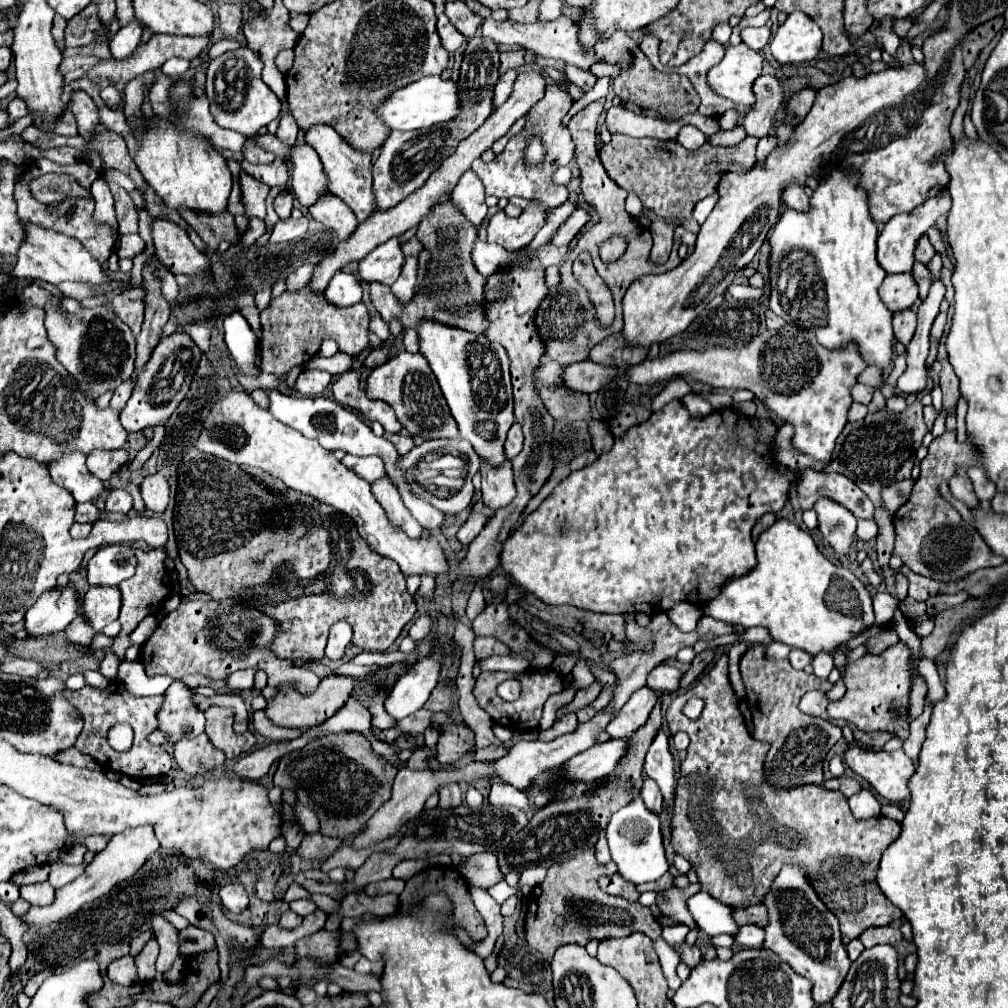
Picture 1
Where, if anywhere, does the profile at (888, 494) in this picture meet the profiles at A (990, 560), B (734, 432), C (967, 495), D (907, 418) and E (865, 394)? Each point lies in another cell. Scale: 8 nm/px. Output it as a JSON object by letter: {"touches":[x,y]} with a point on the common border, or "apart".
{"A":{"touches":[908,500]},"B":"apart","C":"apart","D":{"touches":[886,486]},"E":"apart"}

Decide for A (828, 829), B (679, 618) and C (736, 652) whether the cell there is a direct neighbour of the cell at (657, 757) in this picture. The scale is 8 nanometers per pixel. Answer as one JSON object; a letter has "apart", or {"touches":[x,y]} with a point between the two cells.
{"A":{"touches":[674,796]},"B":"apart","C":"apart"}

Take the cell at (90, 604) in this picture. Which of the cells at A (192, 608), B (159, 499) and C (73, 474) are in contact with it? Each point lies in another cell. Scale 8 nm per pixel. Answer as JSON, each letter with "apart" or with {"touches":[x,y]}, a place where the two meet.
{"A":"apart","B":"apart","C":"apart"}

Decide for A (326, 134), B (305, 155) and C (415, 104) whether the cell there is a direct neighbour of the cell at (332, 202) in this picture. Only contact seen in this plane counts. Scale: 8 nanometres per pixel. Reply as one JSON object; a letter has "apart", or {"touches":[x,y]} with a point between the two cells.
{"A":{"touches":[346,205]},"B":{"touches":[317,199]},"C":"apart"}

